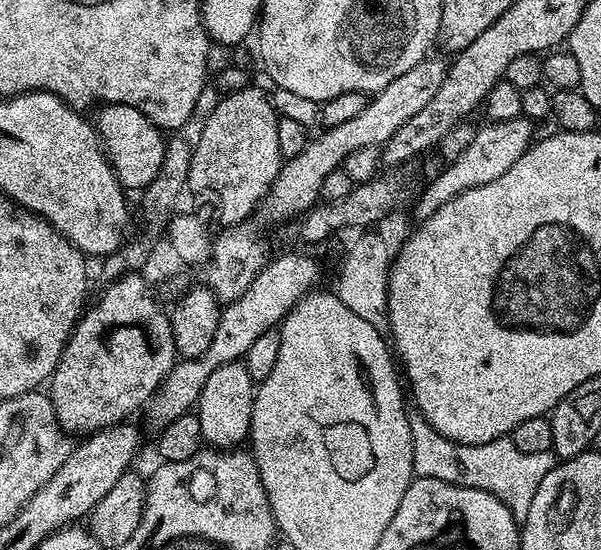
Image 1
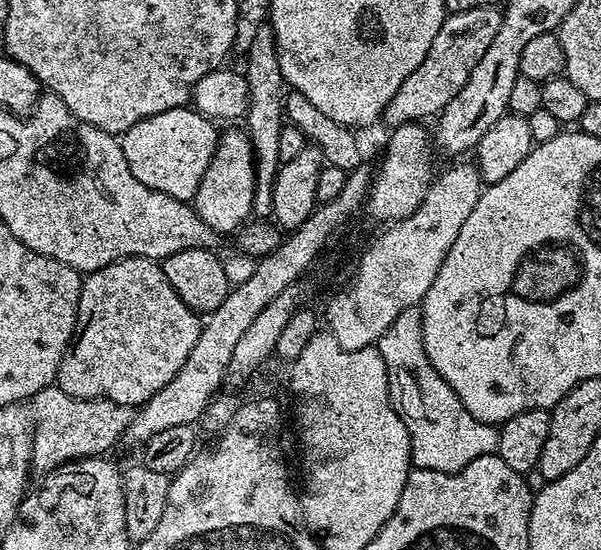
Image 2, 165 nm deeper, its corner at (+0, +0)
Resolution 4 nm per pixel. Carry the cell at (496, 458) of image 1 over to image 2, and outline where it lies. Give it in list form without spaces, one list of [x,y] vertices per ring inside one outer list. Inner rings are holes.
[[[419,307],[402,310],[394,322],[380,335],[378,347],[382,354],[382,362],[386,362],[386,378],[388,379],[388,397],[402,422],[406,422],[406,430],[410,434],[410,454],[413,468],[434,470],[435,472],[460,472],[474,458],[491,456],[499,446],[499,431],[495,424],[484,424],[454,394],[450,384],[447,384],[434,370],[430,358],[426,358],[426,350],[422,342],[422,328]]]

